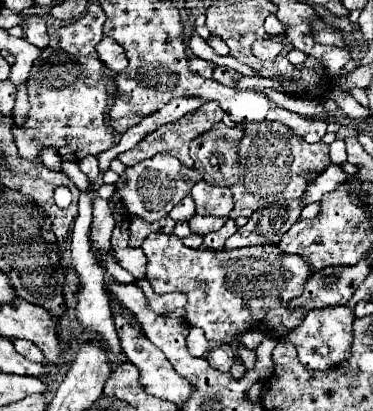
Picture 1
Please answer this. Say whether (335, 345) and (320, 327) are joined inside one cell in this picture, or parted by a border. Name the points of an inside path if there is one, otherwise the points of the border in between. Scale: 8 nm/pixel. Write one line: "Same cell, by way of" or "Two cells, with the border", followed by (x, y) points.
Same cell, by way of (336, 329)

